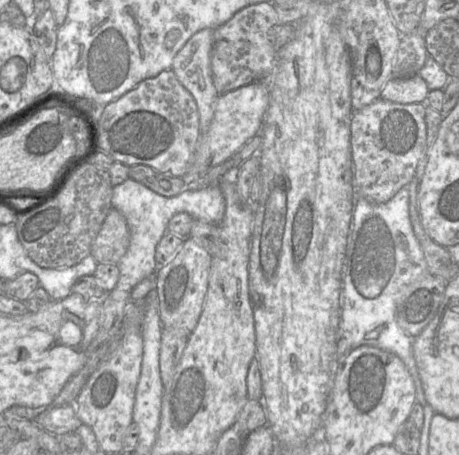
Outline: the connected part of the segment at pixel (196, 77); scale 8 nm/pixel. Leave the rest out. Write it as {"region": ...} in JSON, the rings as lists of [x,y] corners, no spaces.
{"region":[[[205,28],[196,32],[181,48],[173,60],[172,70],[179,82],[193,96],[199,113],[200,136],[205,133],[214,117],[219,93],[213,83],[211,67],[211,51],[213,45],[214,30]]]}

